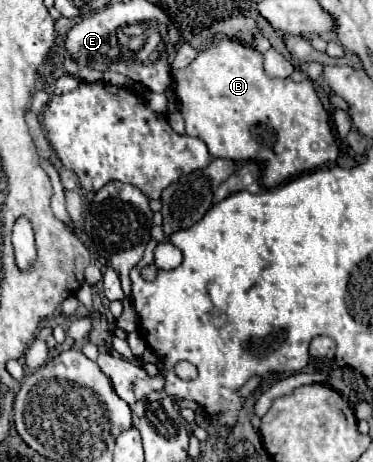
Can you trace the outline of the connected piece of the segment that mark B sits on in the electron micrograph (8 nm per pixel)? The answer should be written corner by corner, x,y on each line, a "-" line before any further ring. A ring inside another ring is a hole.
219,38
217,44
201,50
185,70
173,70
171,74
175,82
175,94
181,102
181,114
185,118
187,134
201,138
215,158
231,158
235,162
261,162
263,184
267,188
275,188
303,172
337,160
339,146
329,126
329,114
317,98
313,84
309,80
293,82
291,78
281,80
265,76
263,56
257,54
251,46
245,46
233,38

